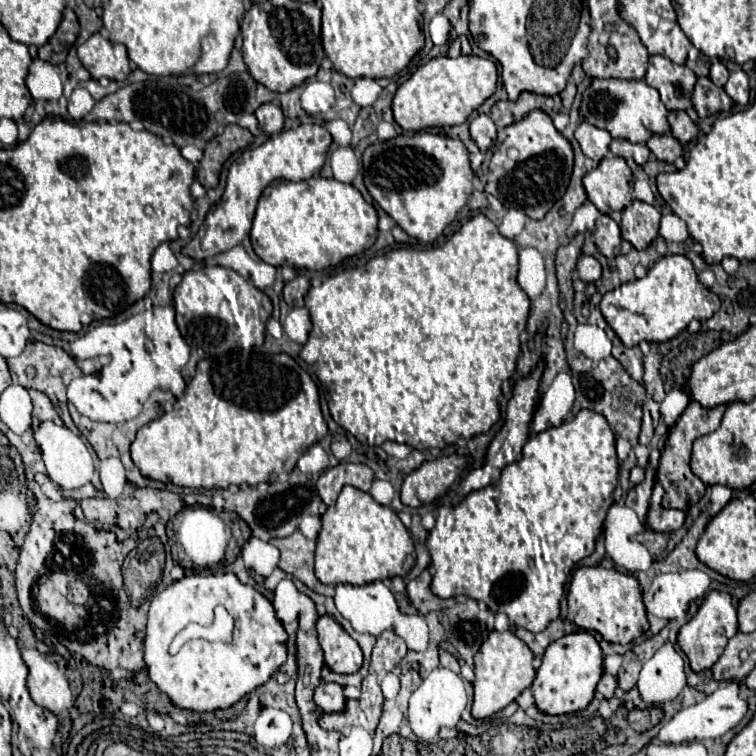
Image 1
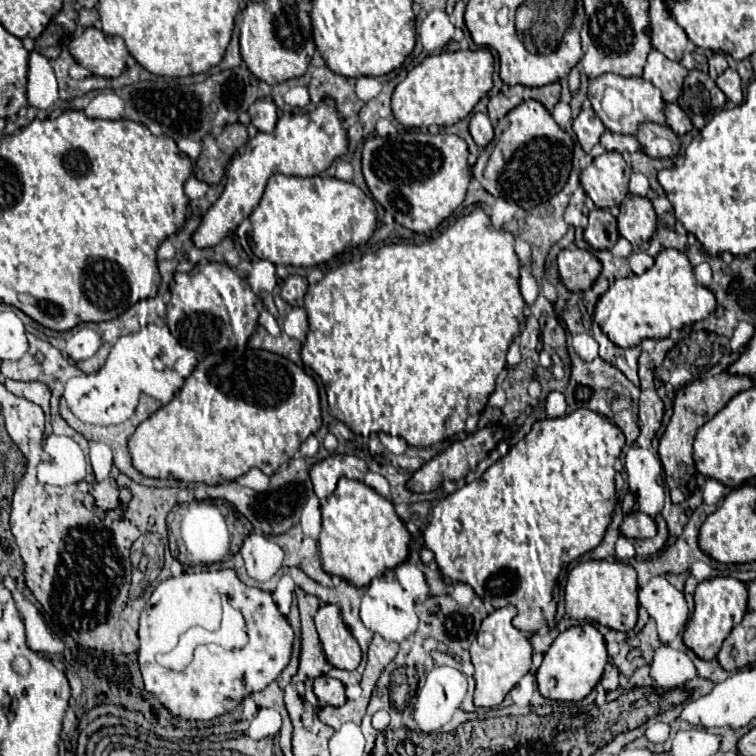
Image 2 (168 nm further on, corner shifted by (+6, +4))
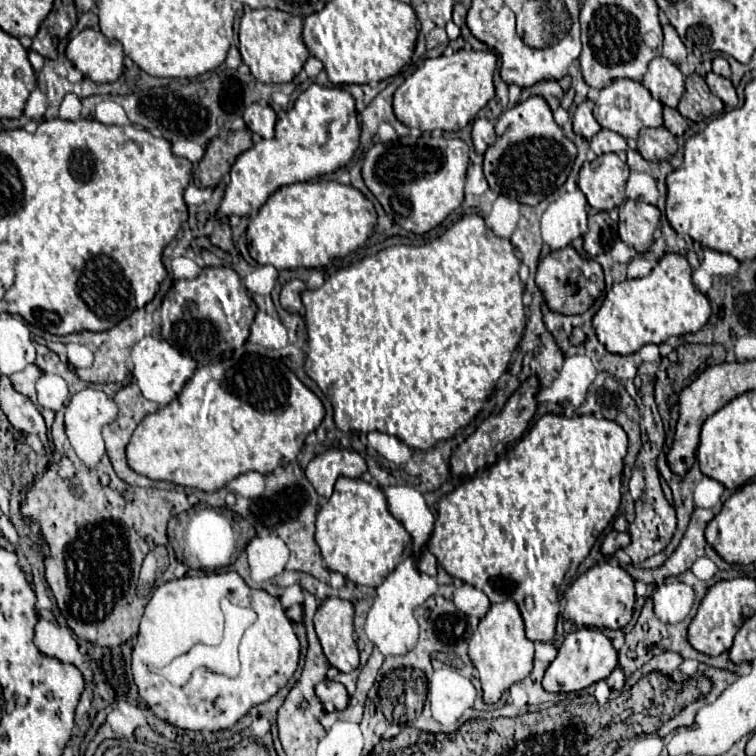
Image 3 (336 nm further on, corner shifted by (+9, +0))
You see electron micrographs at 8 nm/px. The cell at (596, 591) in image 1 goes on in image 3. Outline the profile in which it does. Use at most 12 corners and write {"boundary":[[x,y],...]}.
{"boundary":[[595,564],[565,592],[563,618],[621,630],[635,580],[619,564]]}

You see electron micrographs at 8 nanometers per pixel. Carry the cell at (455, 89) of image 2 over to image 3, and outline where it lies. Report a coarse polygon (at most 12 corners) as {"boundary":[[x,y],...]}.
{"boundary":[[493,52],[429,58],[393,96],[407,128],[457,132],[493,98]]}

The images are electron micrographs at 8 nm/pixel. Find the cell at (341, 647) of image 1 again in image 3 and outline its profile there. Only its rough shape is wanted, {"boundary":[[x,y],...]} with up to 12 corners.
{"boundary":[[323,600],[313,624],[329,664],[359,666],[351,602]]}

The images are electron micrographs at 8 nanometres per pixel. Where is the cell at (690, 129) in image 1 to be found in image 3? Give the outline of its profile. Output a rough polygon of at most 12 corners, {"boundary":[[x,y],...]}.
{"boundary":[[663,108],[665,128],[683,136],[689,120],[675,108]]}

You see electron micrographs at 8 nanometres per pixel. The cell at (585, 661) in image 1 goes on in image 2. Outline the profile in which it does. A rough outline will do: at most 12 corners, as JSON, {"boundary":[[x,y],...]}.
{"boundary":[[592,624],[562,632],[536,672],[540,694],[582,700],[610,658]]}

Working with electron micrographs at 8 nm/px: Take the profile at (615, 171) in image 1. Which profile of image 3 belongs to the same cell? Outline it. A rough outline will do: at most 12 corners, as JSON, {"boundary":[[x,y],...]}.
{"boundary":[[617,154],[597,156],[577,186],[595,210],[625,200],[629,168]]}

